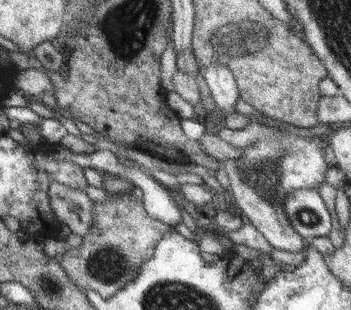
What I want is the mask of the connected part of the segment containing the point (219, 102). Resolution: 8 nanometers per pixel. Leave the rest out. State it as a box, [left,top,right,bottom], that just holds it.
[202,63,240,114]

